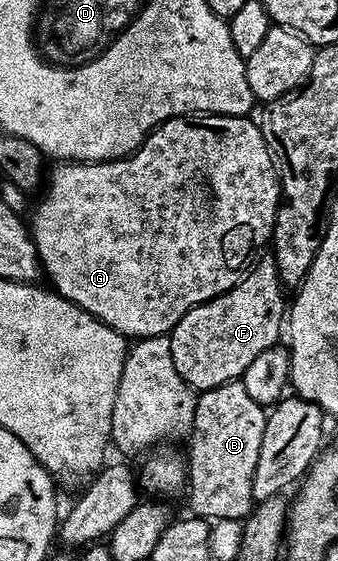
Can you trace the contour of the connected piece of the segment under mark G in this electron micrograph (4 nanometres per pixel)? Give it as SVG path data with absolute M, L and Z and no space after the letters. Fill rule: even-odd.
M184 114L182 118L166 118L146 134L143 144L134 154L115 158L112 162L67 162L48 171L44 183L45 195L32 207L27 218L29 235L37 249L44 277L50 278L52 289L62 298L71 300L103 324L115 328L129 340L159 338L168 335L187 311L227 292L245 275L255 255L270 245L273 225L277 219L277 204L281 201L281 183L277 167L263 140L260 125L252 117L232 118L226 114Z

